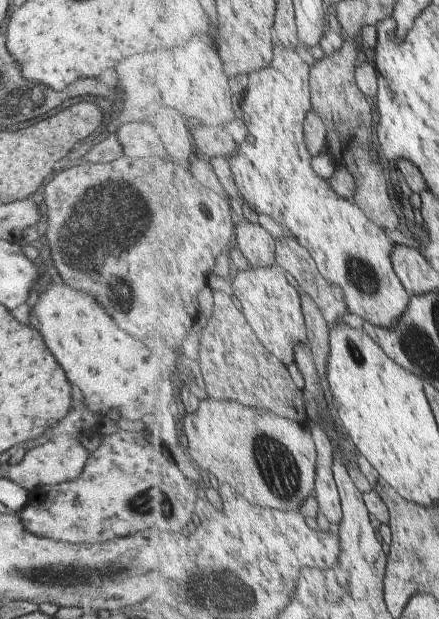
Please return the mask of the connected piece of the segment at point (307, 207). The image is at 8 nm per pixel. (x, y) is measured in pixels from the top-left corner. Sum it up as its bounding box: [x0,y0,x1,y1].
[226,47,412,328]

